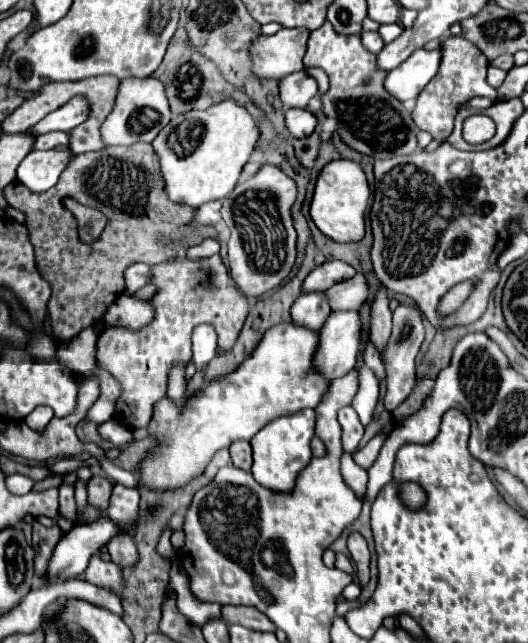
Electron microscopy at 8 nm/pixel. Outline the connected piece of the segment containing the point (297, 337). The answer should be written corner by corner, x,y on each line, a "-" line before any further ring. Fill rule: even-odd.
293,322
277,324
263,334
263,338
253,348
249,358
245,358
233,372
213,378
199,394
179,402
173,402
169,396
161,398
155,404
153,418
147,426
149,438
155,440
155,446
137,466
137,474
143,486
147,486
153,492
179,490
189,482
197,480
199,476
203,476
207,464
221,448
227,448
235,440
251,440
261,430
261,426
279,418
281,414
285,416
303,408
315,408
329,386
329,380
311,370
311,356
315,348
317,348
317,332
297,326

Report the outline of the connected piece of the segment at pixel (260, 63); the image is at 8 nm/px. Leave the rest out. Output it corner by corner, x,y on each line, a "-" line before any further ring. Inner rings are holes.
283,28
273,36
257,36
249,44
251,74
265,80
281,80
303,70
303,56
309,32

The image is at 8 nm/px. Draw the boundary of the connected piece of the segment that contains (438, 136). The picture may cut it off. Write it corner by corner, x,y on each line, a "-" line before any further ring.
461,36
443,40
441,42
441,66
435,78
423,88
423,92
417,98
417,106
413,110
415,124
421,130
431,132
431,136
437,142
445,142
453,130
451,116
457,114
459,104
475,96
489,96
491,100
497,100
497,90
485,82
485,74
487,74
487,58
479,52
479,48
475,48
473,44
467,44
467,40
463,40

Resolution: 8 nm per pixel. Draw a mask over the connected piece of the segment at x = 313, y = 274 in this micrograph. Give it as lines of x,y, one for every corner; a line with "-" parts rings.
327,260
325,264
313,268
303,280
303,292
325,292
331,284
355,276
355,268
341,260

